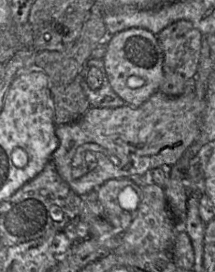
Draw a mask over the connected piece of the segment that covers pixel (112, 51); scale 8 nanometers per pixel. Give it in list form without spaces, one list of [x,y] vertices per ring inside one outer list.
[[[129,28],[109,36],[102,60],[112,89],[132,107],[142,105],[163,81],[163,51],[157,36],[146,29]]]

